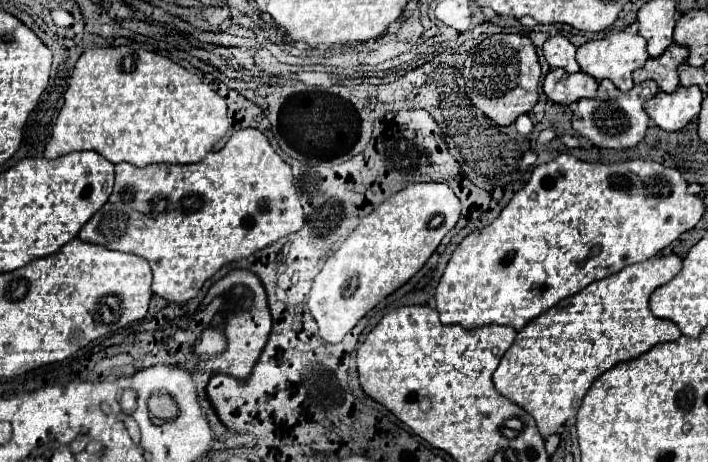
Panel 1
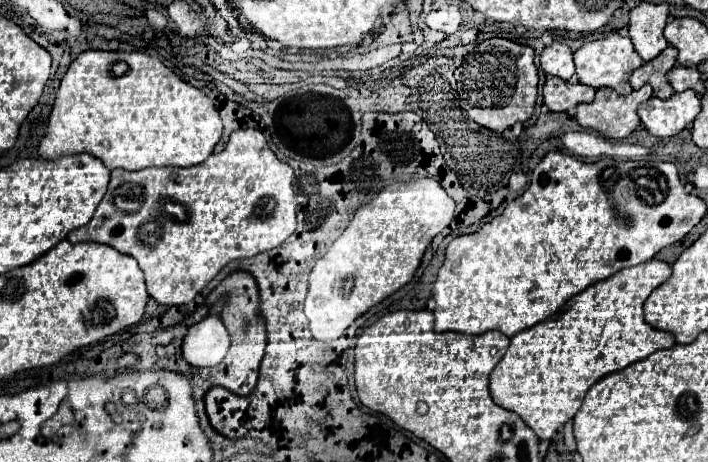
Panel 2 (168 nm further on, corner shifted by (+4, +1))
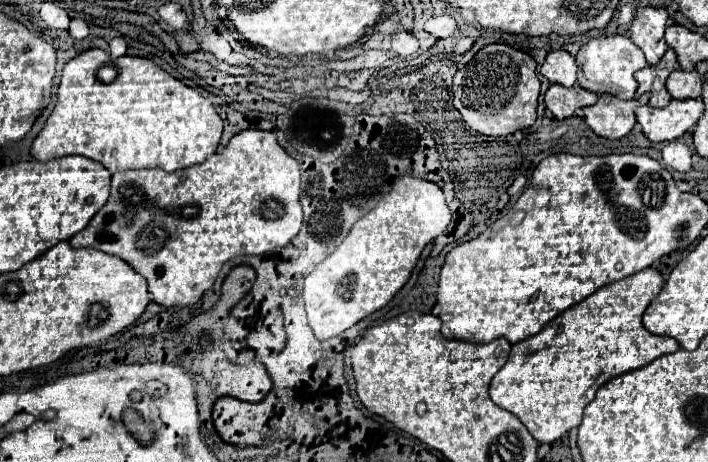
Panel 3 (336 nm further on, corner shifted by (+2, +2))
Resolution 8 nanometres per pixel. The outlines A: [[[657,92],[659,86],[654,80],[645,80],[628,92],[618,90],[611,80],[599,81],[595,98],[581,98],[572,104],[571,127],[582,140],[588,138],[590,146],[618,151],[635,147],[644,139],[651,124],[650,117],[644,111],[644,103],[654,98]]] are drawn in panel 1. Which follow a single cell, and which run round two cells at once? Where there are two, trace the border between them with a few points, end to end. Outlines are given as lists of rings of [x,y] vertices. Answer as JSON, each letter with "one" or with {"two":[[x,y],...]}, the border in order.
{"A":"one"}

